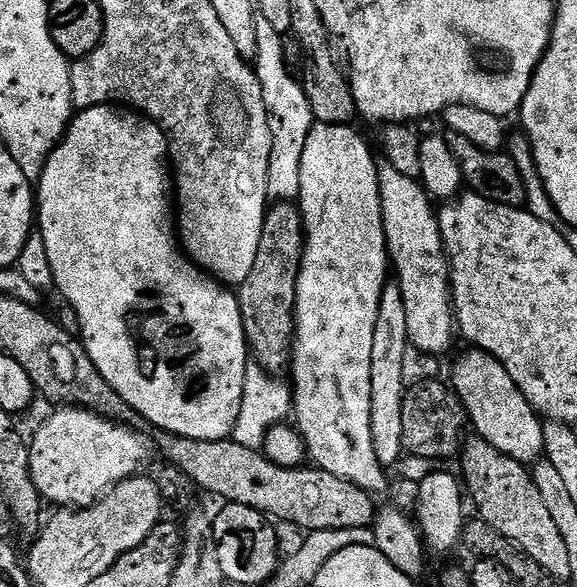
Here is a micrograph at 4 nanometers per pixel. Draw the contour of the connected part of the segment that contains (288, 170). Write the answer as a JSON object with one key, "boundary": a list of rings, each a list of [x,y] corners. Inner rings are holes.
{"boundary":[[[258,17],[255,24],[255,40],[257,41],[257,57],[255,73],[259,87],[259,98],[265,110],[269,113],[271,128],[271,154],[267,168],[267,188],[269,197],[273,200],[293,200],[301,193],[299,188],[299,168],[303,148],[307,136],[313,130],[315,119],[311,112],[311,104],[307,104],[304,85],[287,72],[283,60],[282,35],[267,24],[267,20]]]}

